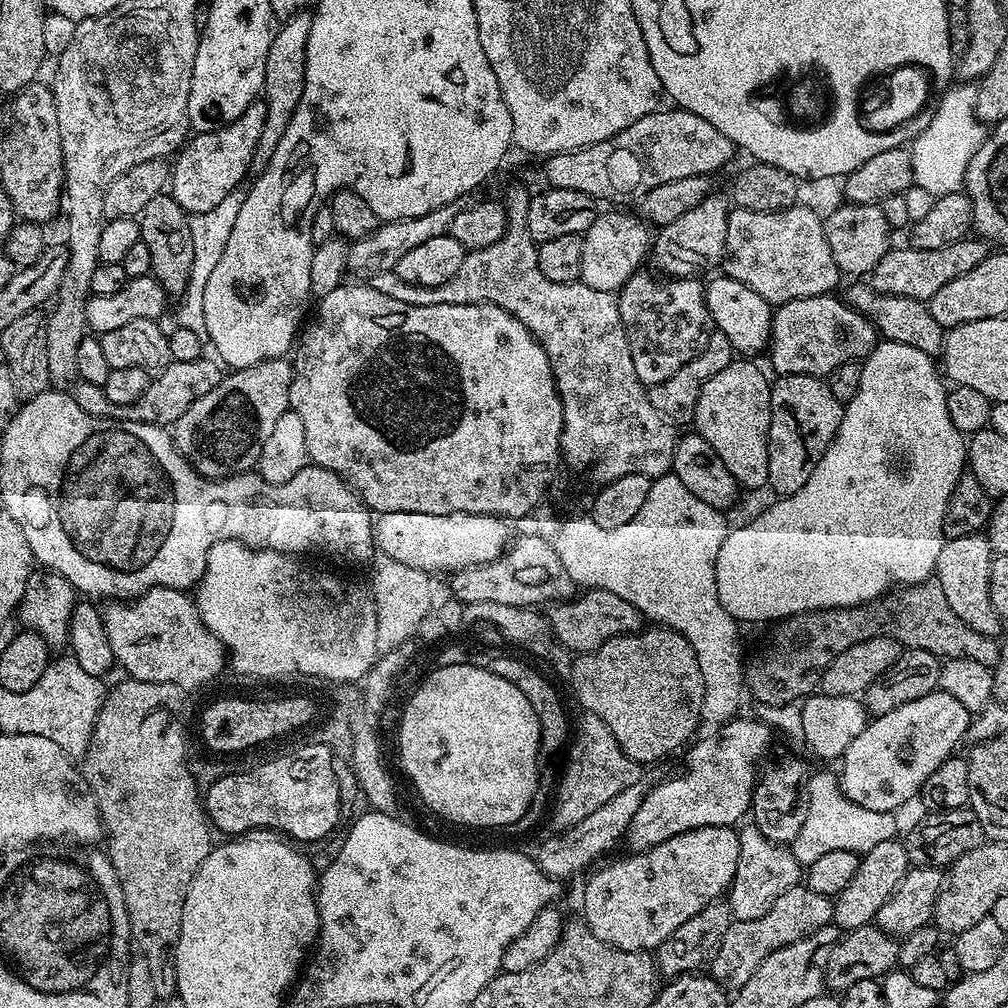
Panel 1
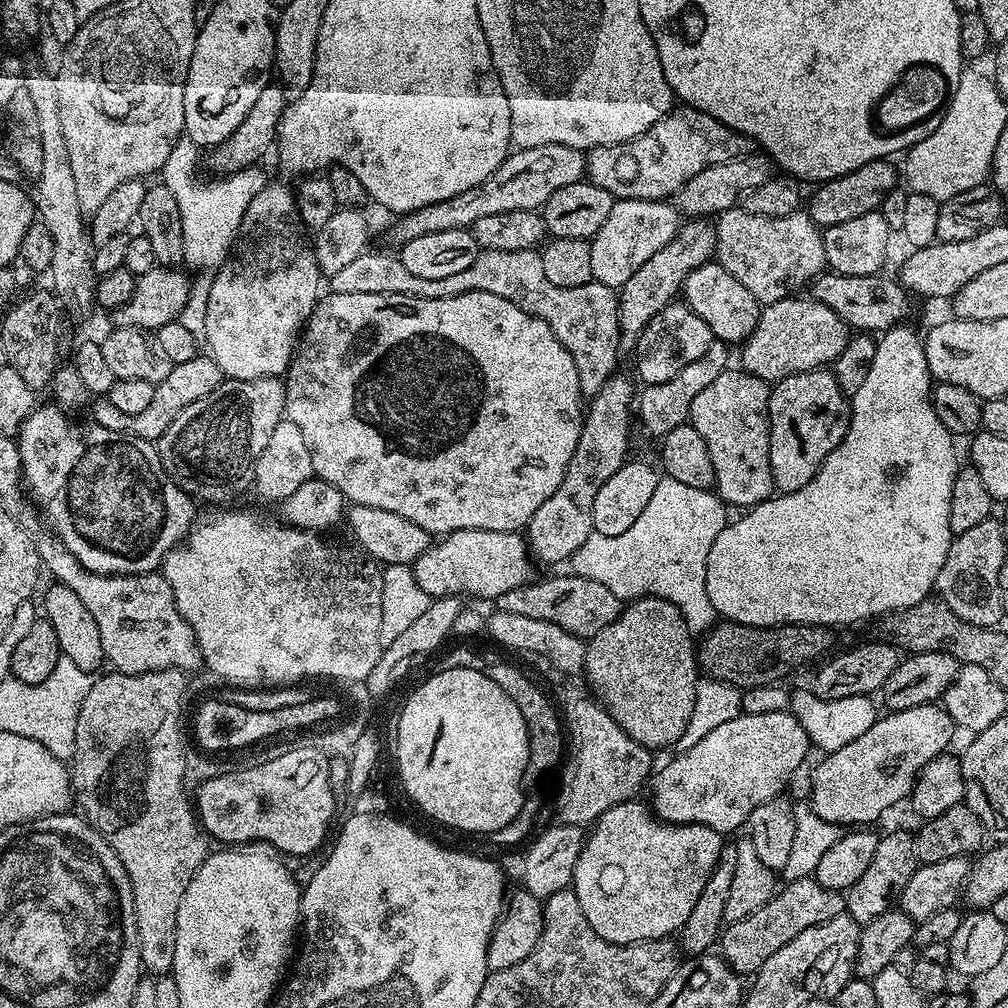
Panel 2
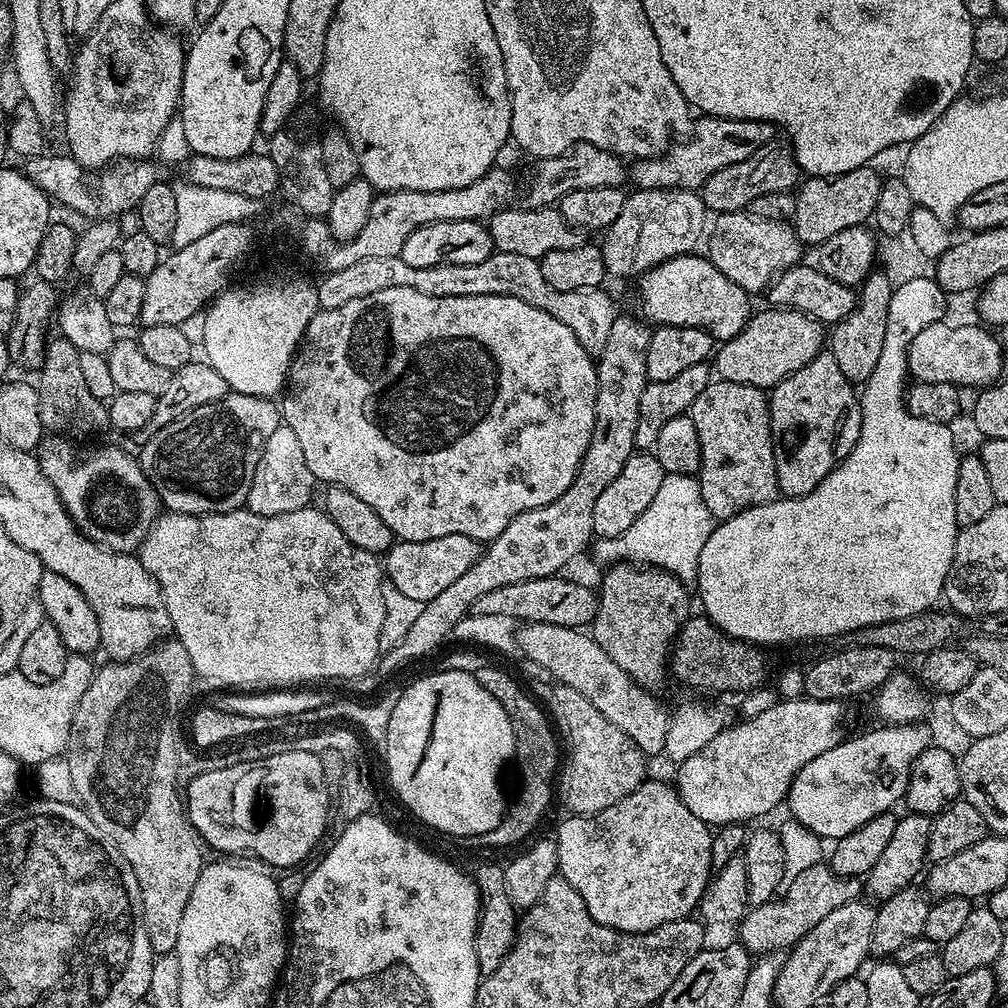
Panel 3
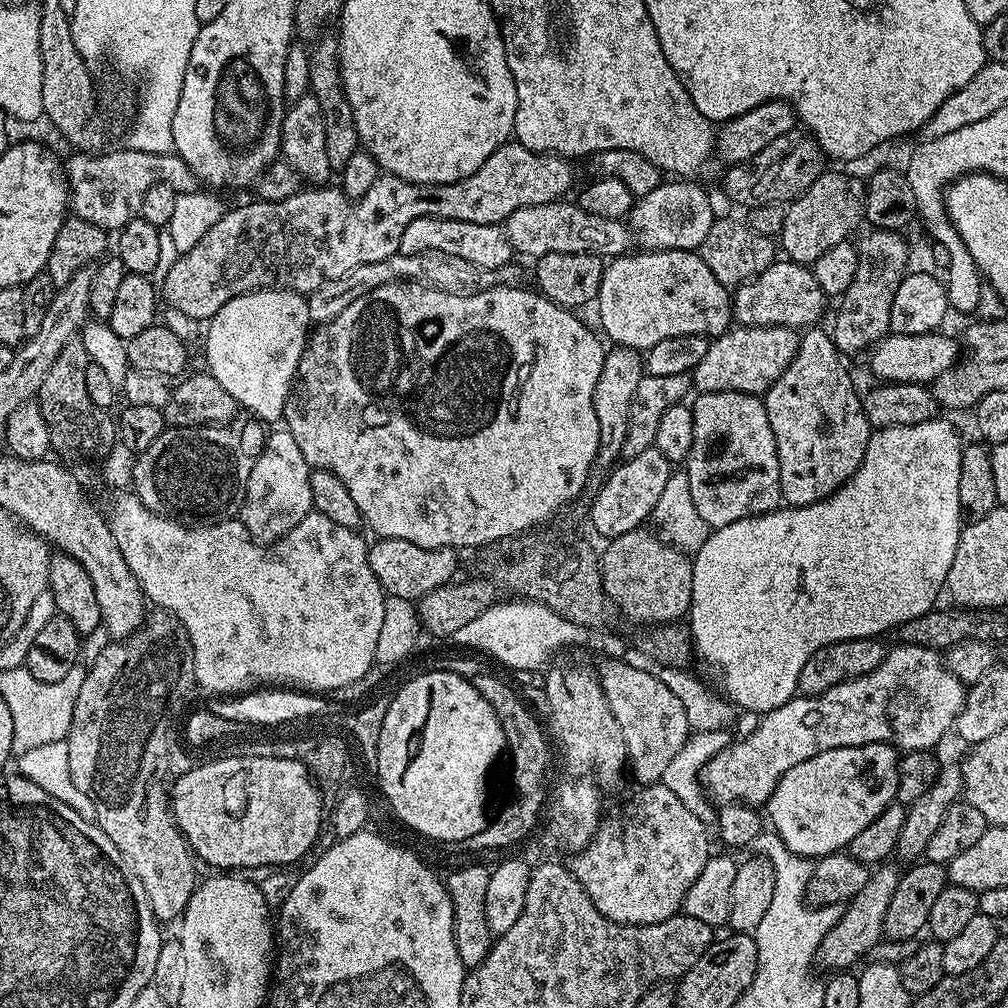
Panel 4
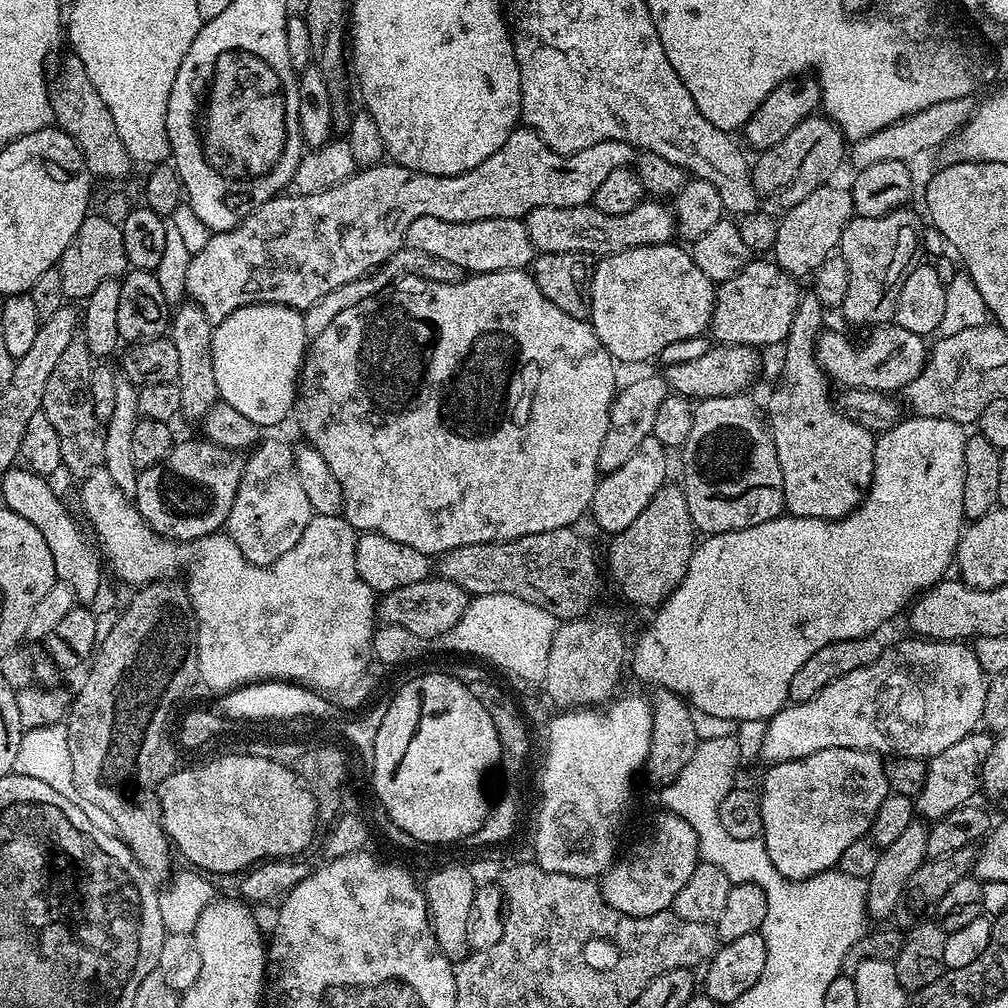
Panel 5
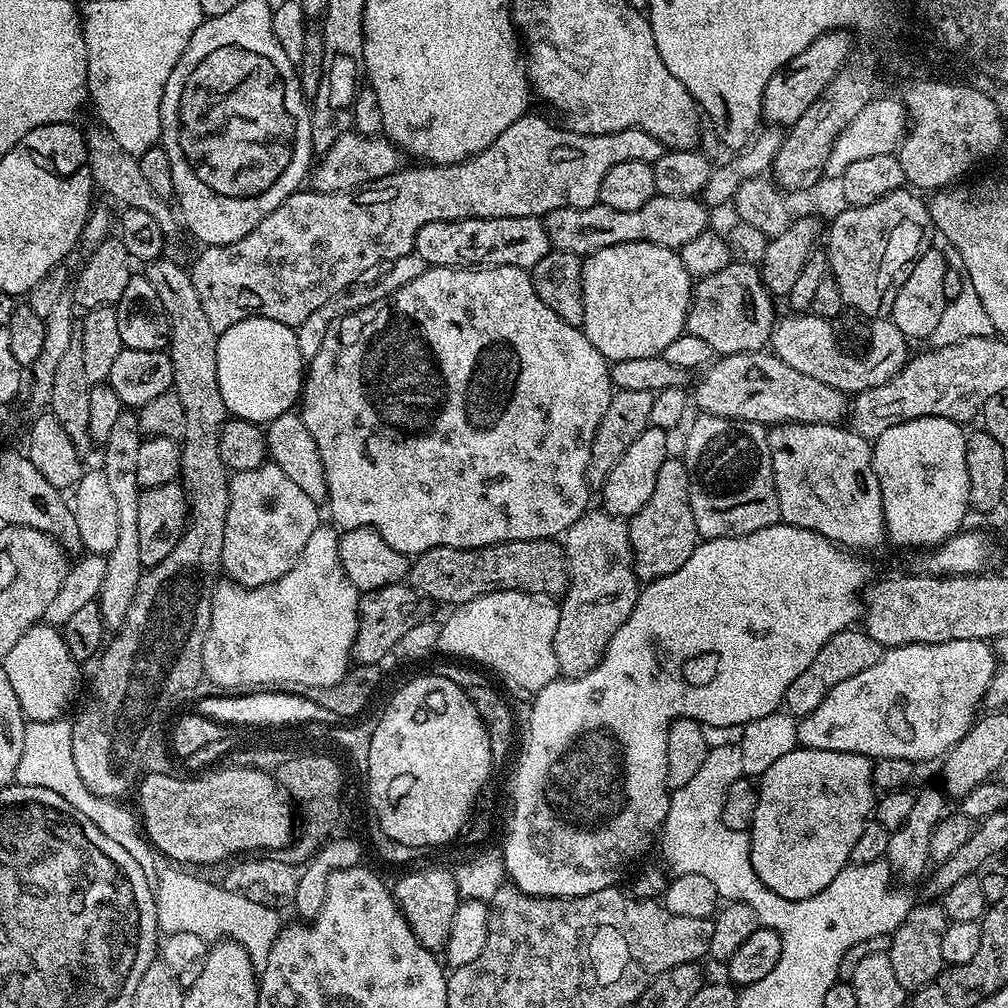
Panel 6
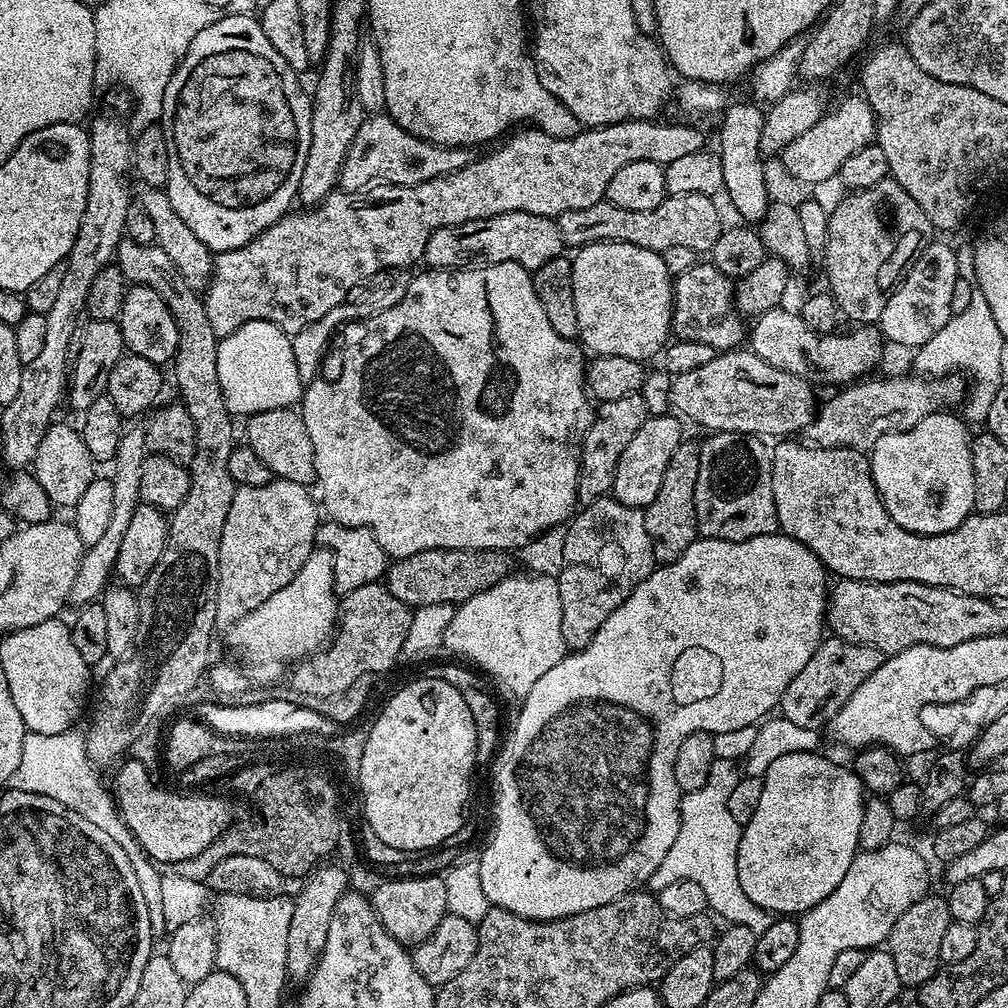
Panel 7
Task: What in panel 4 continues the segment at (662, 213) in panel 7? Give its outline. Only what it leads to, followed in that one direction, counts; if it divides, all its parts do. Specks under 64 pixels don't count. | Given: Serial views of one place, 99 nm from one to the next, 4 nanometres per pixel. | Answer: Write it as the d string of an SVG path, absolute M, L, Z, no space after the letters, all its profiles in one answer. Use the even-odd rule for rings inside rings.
M567 199L551 200L545 204L522 206L522 210L514 210L502 227L508 235L513 253L531 258L539 258L546 254L594 254L601 258L623 256L634 244L634 232L624 220L614 218L598 218L598 214L586 214L579 203L567 204Z

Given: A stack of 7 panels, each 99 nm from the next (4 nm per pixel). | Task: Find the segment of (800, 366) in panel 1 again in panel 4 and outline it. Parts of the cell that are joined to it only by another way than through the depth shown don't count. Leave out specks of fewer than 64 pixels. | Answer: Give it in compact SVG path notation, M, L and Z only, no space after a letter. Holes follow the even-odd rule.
M733 326L709 343L702 362L690 374L690 384L701 392L745 392L760 396L767 392L790 366L800 336L795 328L746 328Z

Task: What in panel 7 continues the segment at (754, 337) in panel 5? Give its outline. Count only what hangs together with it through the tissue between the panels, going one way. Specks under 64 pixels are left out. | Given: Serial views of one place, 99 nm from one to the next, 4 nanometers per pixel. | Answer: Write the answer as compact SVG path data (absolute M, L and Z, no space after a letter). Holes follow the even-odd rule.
M697 262L690 270L675 277L672 286L672 331L676 340L690 342L706 342L706 346L717 350L739 349L746 340L746 324L734 311L734 280L733 277L722 274L711 262Z

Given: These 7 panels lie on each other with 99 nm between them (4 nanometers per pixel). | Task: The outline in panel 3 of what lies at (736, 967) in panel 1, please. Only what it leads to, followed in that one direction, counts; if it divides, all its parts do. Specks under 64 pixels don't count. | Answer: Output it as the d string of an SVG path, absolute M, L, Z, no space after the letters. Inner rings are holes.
M824 862L810 866L786 884L779 898L749 907L738 925L739 943L757 957L779 953L779 948L791 949L806 934L810 934L822 918L838 910L838 906L846 906L846 902L861 899L861 896L862 884L857 877L834 874L834 870Z

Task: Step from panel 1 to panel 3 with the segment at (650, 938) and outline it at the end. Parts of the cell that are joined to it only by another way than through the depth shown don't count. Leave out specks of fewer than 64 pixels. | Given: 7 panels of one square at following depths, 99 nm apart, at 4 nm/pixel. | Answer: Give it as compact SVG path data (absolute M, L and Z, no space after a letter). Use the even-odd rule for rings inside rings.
M645 779L644 783L638 786L638 790L634 790L634 794L626 794L626 798L622 798L622 802L614 802L614 806L606 806L606 810L602 810L598 814L593 816L569 815L567 817L569 820L562 821L554 833L558 862L560 863L559 875L563 876L566 882L570 882L570 886L574 886L574 890L578 890L578 894L582 894L582 902L586 902L586 910L590 910L590 918L594 918L594 922L598 922L602 926L610 926L619 932L652 932L666 922L689 919L699 909L700 899L704 897L708 881L714 872L712 867L713 829L704 824L702 818L695 816L691 810L686 810L686 802L682 802L680 793L671 783L663 784L660 780L652 779Z

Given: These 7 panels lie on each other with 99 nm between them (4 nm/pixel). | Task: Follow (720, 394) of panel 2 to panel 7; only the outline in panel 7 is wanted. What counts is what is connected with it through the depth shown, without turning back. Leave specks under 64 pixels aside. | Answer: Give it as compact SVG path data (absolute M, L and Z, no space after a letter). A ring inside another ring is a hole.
M713 432L704 437L700 444L698 482L694 486L697 533L709 540L742 542L777 531L769 445L761 437L746 433Z

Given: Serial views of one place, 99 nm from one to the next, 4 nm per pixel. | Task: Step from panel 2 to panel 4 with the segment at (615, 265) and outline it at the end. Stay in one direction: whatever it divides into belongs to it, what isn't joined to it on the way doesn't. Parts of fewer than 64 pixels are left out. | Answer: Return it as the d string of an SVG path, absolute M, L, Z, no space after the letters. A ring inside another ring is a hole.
M676 178L663 181L657 189L639 197L628 215L629 227L645 251L686 249L695 251L710 232L716 213L705 190L697 181Z

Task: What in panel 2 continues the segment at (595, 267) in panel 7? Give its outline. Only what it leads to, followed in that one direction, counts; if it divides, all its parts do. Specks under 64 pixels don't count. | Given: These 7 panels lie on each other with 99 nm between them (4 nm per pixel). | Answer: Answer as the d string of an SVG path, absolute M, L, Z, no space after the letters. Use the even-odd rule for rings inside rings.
M719 262L698 266L688 275L682 289L682 300L694 310L694 314L698 314L698 318L702 318L702 322L706 322L706 326L710 326L715 339L729 346L747 340L756 328L762 307L754 294L750 294L750 290L746 290L746 286L742 286L742 282L738 282L738 278L734 278L734 274L727 272Z

